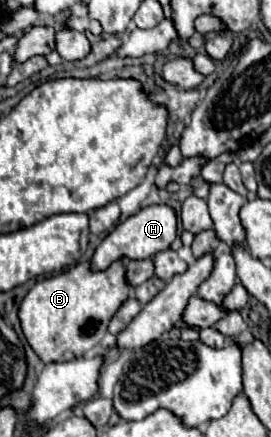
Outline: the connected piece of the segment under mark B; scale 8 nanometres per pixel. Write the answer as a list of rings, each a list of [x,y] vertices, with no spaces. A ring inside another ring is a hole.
[[[121,260],[113,262],[103,272],[91,272],[89,262],[83,262],[67,272],[39,280],[27,292],[19,306],[21,330],[29,346],[45,364],[75,360],[101,342],[111,316],[127,296],[129,286],[125,282],[125,264]]]

